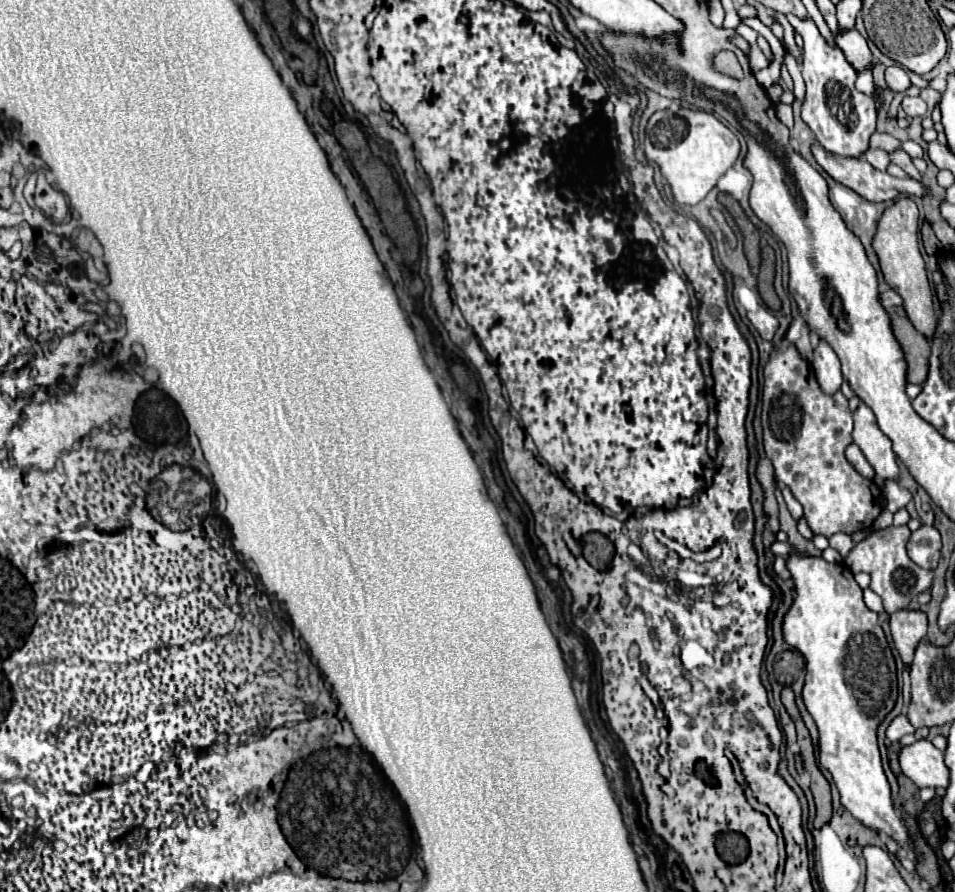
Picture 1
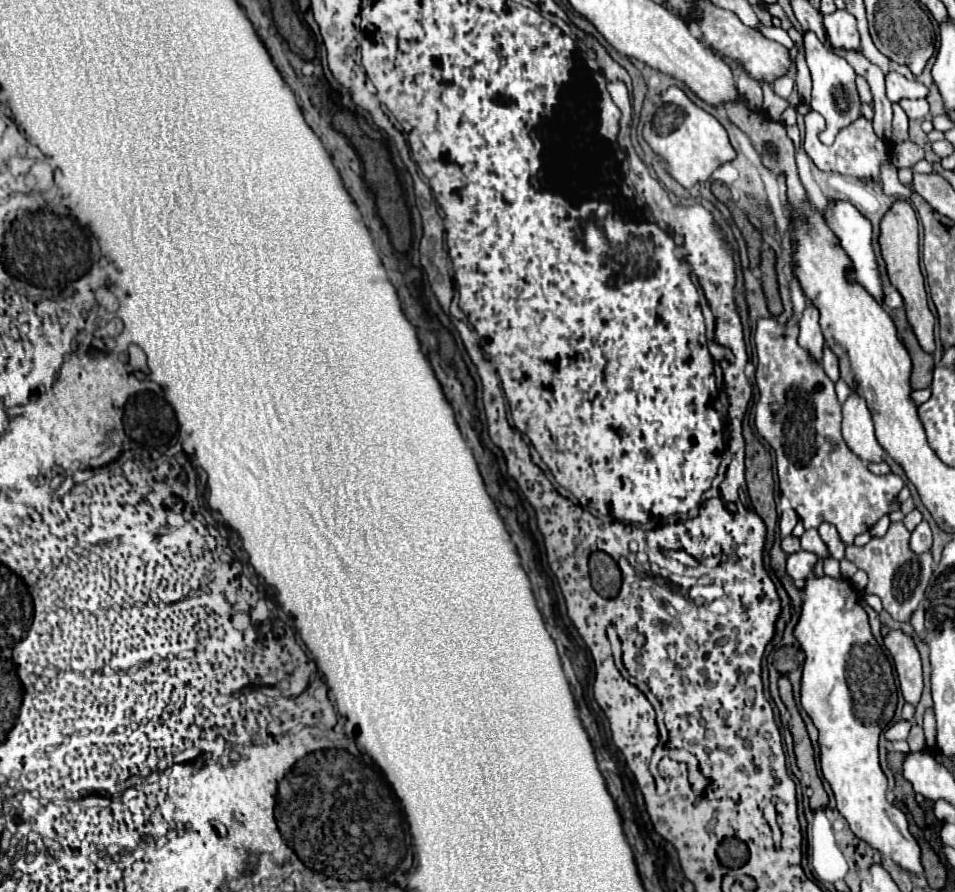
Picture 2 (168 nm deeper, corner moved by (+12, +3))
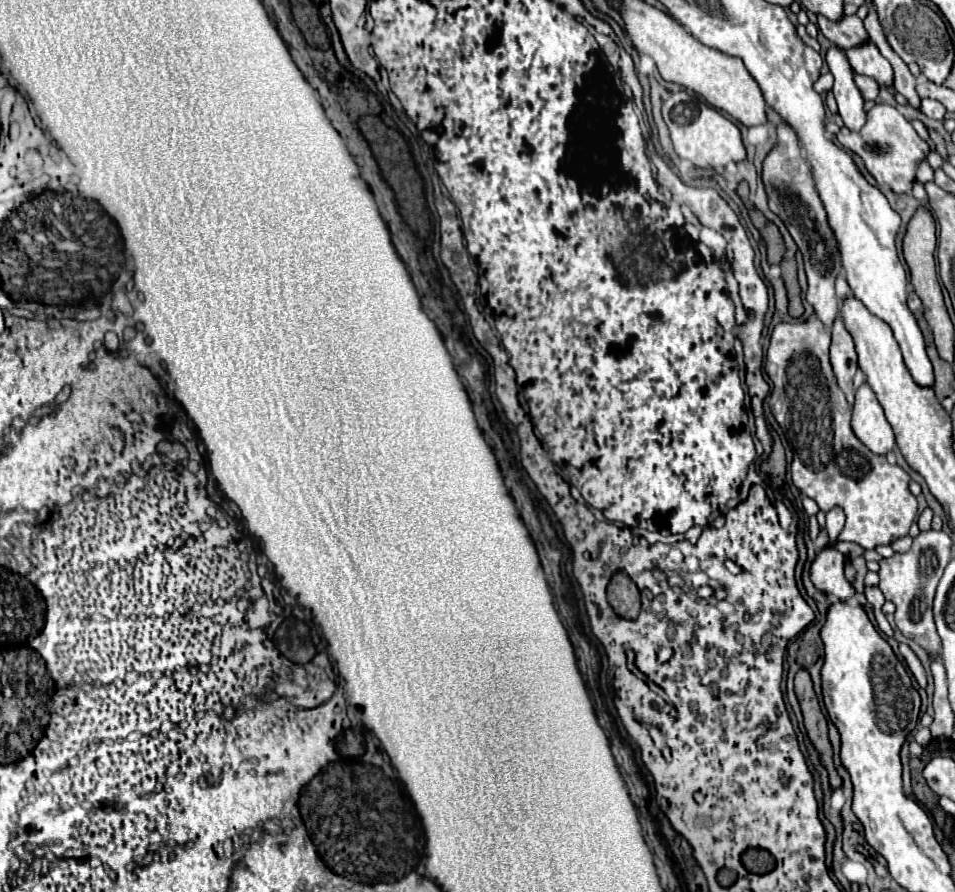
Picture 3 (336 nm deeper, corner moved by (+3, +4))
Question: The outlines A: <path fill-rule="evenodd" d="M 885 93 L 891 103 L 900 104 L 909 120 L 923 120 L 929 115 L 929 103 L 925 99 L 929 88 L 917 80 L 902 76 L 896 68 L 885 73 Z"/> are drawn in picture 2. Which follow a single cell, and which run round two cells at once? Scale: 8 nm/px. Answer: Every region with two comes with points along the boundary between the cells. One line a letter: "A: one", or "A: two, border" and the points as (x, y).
A: two, border (924, 98), (905, 97), (897, 102)

